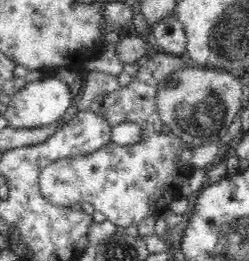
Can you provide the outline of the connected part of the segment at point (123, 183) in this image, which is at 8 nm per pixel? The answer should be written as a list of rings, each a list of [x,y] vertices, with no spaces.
[[[158,53],[149,58],[146,65],[141,66],[137,73],[131,77],[127,85],[119,85],[117,90],[97,94],[87,108],[88,112],[100,115],[101,118],[109,122],[111,127],[118,126],[122,122],[132,122],[139,126],[142,134],[139,142],[131,147],[119,146],[115,142],[109,142],[103,149],[95,153],[81,154],[81,156],[69,156],[61,161],[52,162],[47,166],[40,176],[40,189],[43,196],[54,206],[61,207],[79,207],[81,203],[91,204],[94,210],[101,212],[106,216],[109,222],[122,227],[138,226],[139,223],[147,217],[160,217],[170,208],[171,202],[180,195],[180,187],[188,176],[194,172],[193,154],[194,148],[179,139],[162,122],[159,112],[156,108],[156,96],[159,85],[164,79],[167,79],[174,71],[183,70],[189,66],[199,66],[205,68],[205,65],[196,64],[186,56],[176,55],[175,53]]]

